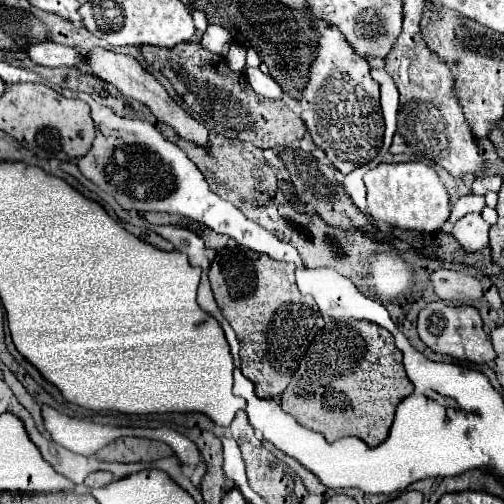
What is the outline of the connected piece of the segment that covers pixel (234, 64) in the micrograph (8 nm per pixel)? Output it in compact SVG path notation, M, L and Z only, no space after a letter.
M232 43L230 53L228 53L228 57L226 57L230 69L234 69L234 71L244 71L244 57L246 57L246 49L244 49L242 45L238 45L238 43Z

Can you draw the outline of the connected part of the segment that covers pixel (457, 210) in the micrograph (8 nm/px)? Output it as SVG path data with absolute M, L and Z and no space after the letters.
M466 195L466 197L460 197L454 205L452 205L452 213L450 213L450 221L458 221L460 217L464 217L466 213L470 211L482 211L484 209L484 197L482 195Z

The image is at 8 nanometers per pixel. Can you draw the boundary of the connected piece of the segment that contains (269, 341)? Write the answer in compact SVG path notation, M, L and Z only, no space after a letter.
M242 245L222 247L216 253L216 259L210 265L210 285L214 299L222 311L222 315L230 321L236 337L240 341L240 371L256 385L256 395L262 399L274 399L282 395L282 391L292 381L300 363L300 357L308 351L316 333L324 327L324 319L318 310L316 301L310 295L302 295L294 281L294 265L274 261L266 257L266 253L258 253L246 249Z

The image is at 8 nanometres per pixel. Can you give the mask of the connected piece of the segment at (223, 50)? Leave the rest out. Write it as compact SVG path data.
M208 25L206 33L202 35L202 41L200 41L200 45L204 49L208 49L216 55L222 55L222 57L226 57L230 43L232 43L232 35L220 25Z

